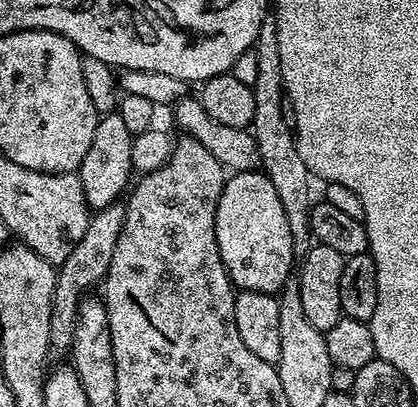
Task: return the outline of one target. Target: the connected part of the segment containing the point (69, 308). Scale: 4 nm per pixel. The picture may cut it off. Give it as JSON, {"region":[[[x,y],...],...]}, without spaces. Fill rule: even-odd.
{"region":[[[125,203],[109,204],[97,209],[91,215],[88,222],[88,230],[84,230],[84,238],[76,242],[76,250],[68,254],[68,258],[56,271],[56,290],[54,291],[54,305],[52,306],[52,330],[50,331],[50,347],[55,353],[65,353],[74,342],[74,331],[76,330],[76,318],[78,307],[82,297],[105,281],[108,274],[108,266],[112,262],[112,253],[116,251],[116,238],[124,226]]]}

